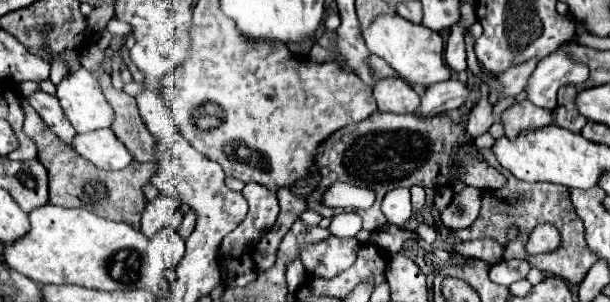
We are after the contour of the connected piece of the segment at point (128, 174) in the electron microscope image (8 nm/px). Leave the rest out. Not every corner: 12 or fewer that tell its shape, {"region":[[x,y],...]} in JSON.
{"region":[[21,96],[23,132],[49,172],[49,202],[87,208],[141,228],[143,184],[135,162],[105,172],[65,146]]}

